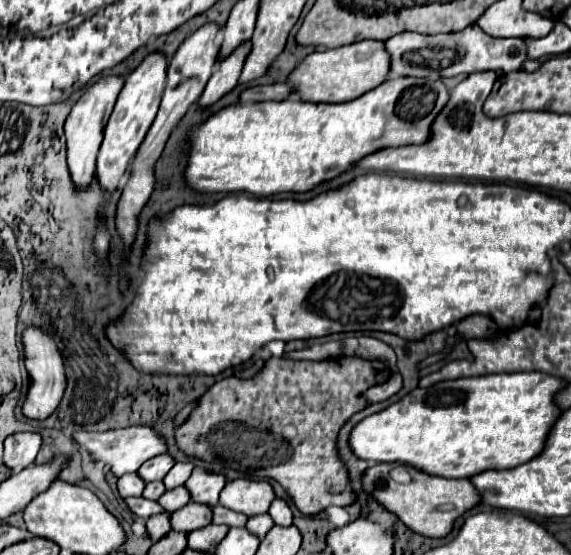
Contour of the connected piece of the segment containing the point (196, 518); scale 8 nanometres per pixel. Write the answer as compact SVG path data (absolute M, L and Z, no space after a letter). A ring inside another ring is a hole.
M188 502L184 508L170 514L170 526L174 532L192 532L196 528L204 528L212 520L212 508L196 502ZM208 518L208 522L206 522Z

